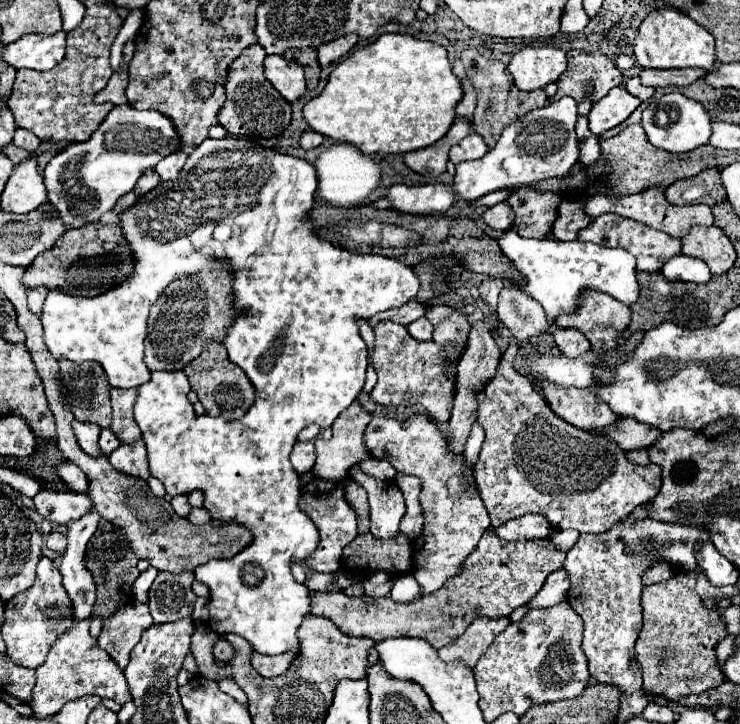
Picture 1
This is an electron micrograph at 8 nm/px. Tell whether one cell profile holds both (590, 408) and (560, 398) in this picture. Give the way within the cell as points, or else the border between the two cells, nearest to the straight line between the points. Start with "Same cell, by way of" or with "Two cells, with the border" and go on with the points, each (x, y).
Same cell, by way of (575, 403)

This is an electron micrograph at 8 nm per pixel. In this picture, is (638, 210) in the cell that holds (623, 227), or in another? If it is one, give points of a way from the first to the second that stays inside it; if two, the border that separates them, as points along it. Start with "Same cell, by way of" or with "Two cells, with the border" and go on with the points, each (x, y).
Two cells, with the border (592, 219), (606, 213), (618, 214), (625, 218), (632, 218), (637, 222), (644, 222), (650, 227), (680, 239)

